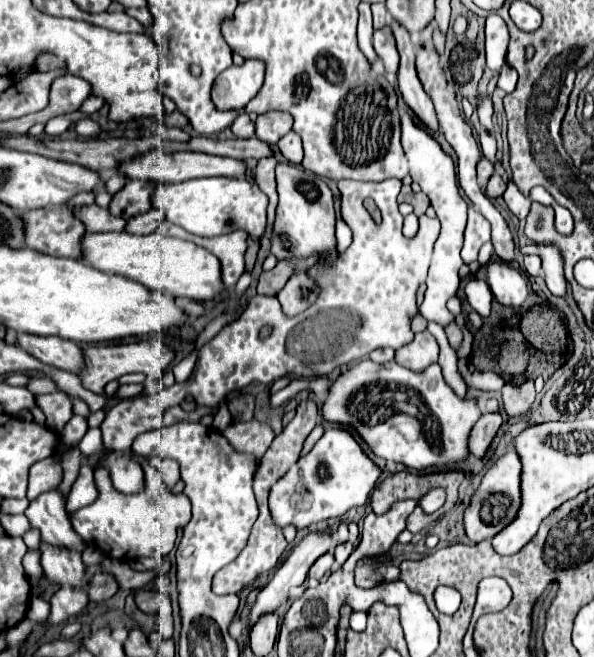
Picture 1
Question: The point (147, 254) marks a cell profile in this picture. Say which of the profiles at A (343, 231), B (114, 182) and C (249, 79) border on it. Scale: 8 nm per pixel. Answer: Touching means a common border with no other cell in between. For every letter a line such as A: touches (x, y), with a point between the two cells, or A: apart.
A: apart
B: apart
C: apart

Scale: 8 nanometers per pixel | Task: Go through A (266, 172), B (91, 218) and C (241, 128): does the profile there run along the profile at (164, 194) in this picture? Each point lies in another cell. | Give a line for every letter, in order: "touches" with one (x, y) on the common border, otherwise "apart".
A: touches (267, 204)
B: apart
C: apart

